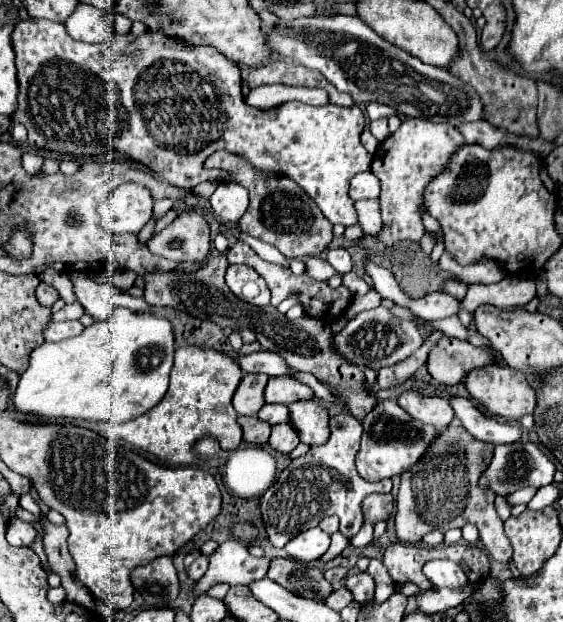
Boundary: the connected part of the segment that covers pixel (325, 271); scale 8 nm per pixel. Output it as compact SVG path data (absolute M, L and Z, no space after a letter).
M314 256L314 258L306 260L306 274L312 276L312 278L316 278L316 280L328 280L328 278L336 276L338 272L324 258Z

